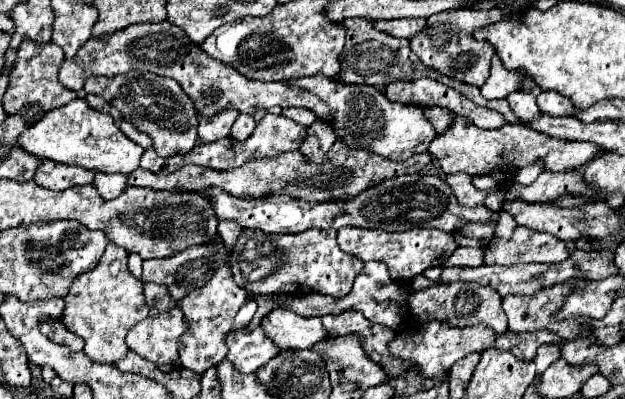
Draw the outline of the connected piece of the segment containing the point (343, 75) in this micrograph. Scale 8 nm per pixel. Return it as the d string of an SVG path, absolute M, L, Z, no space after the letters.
M349 18L349 20L343 22L343 26L347 30L347 40L345 40L345 48L341 50L341 56L339 56L339 62L341 62L341 72L337 76L339 82L369 84L369 86L375 86L375 88L383 88L385 84L389 84L393 80L433 78L433 80L437 80L445 86L455 88L457 92L461 92L469 100L473 100L477 106L487 106L487 108L493 108L493 110L501 112L509 124L523 124L521 120L517 120L517 116L513 116L513 110L509 108L507 100L493 100L493 102L485 100L485 98L481 98L477 86L471 86L471 84L465 84L465 82L455 82L453 78L441 76L439 72L433 72L431 68L425 68L425 64L421 64L421 60L417 60L417 56L413 56L413 52L409 48L409 40L387 36L387 34L375 30L373 24L365 18Z

